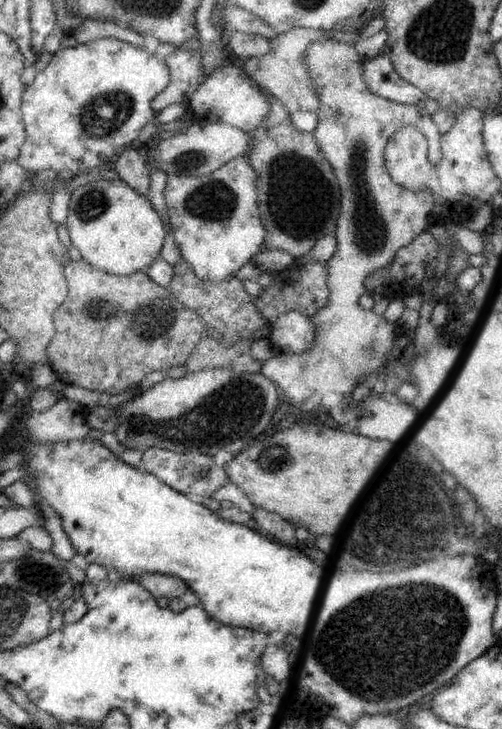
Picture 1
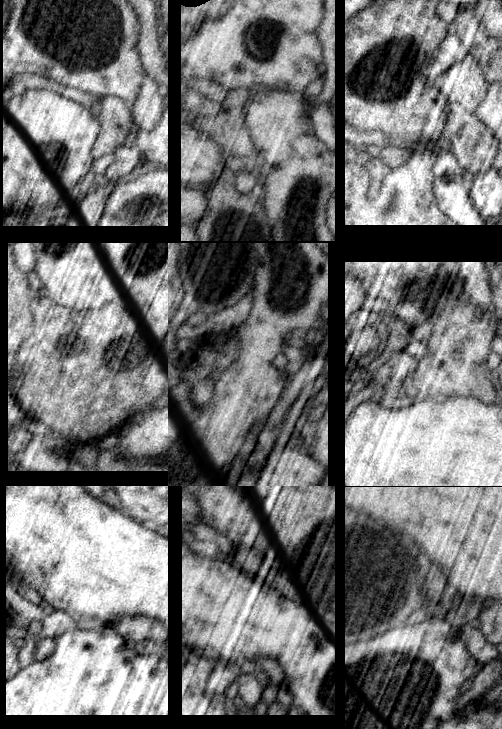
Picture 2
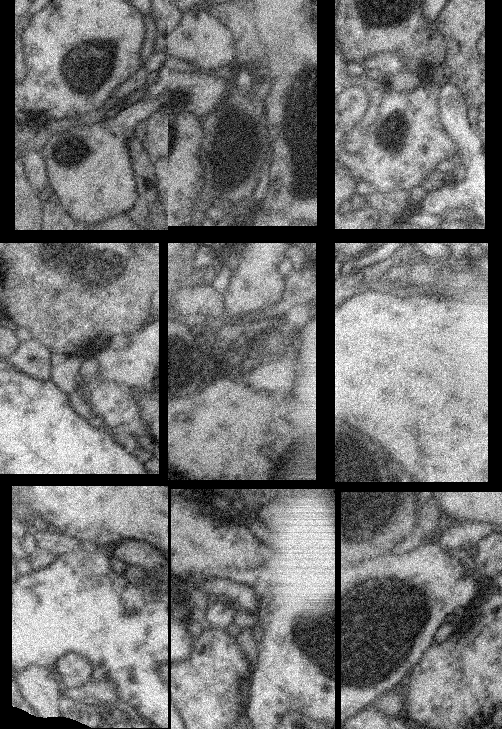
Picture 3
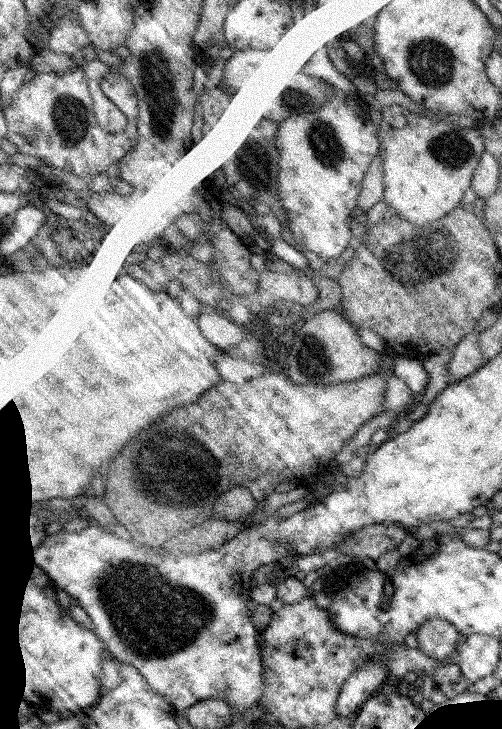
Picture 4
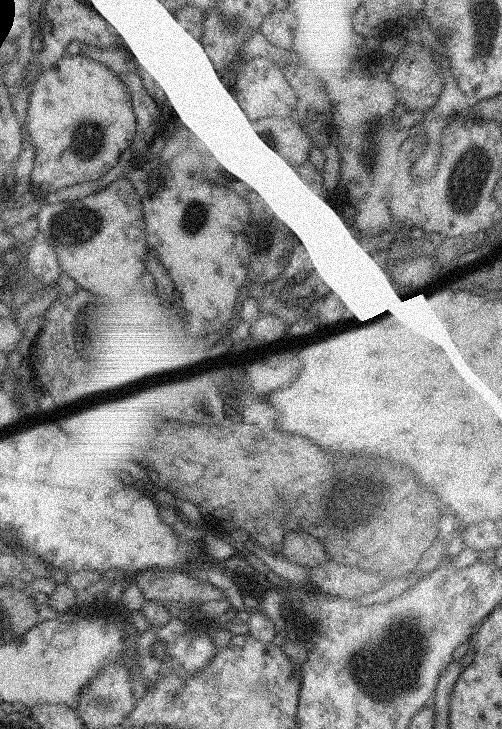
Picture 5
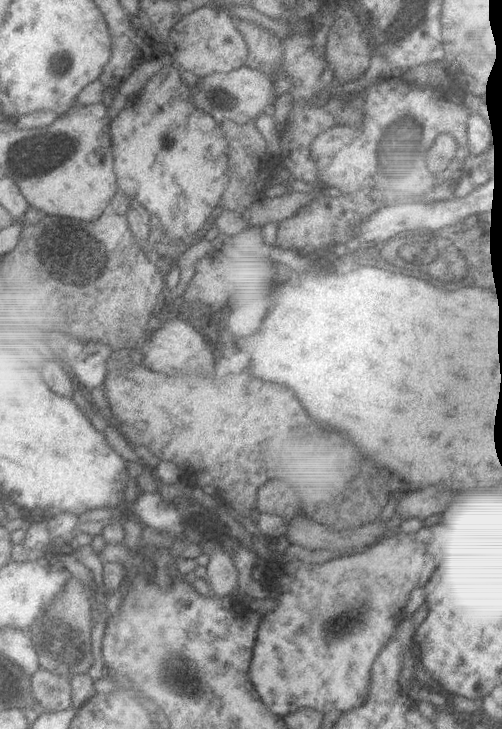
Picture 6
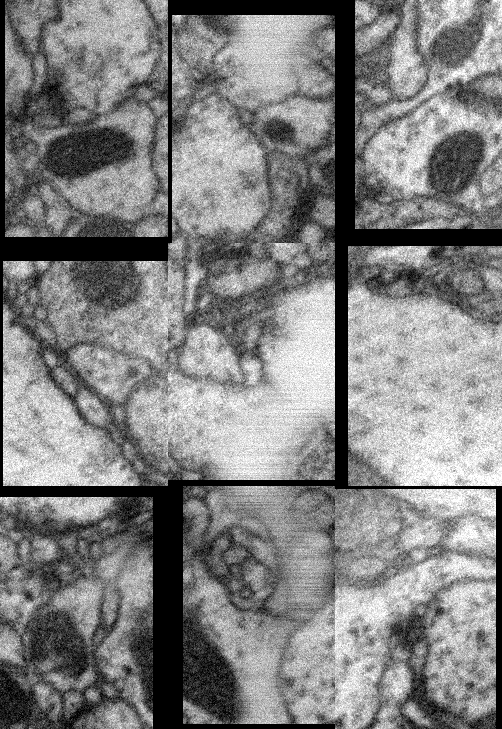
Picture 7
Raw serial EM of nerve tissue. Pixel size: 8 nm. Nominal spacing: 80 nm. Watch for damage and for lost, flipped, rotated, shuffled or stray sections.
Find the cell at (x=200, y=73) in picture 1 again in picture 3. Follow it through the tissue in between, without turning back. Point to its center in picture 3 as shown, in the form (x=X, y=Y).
(x=165, y=4)

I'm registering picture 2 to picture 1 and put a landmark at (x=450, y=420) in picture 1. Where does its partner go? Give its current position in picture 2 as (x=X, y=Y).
(x=424, y=491)

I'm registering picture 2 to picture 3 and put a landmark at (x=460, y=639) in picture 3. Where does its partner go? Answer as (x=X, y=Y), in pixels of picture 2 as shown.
(x=469, y=712)

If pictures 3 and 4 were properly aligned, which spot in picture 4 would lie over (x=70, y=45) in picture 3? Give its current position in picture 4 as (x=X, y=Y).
(x=446, y=41)

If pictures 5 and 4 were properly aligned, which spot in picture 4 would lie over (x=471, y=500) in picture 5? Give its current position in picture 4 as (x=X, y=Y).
(x=75, y=476)

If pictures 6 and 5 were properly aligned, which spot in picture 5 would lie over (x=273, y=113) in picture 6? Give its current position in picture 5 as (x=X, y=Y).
(x=330, y=159)

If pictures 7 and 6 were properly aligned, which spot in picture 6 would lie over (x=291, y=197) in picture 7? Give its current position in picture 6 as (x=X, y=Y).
(x=249, y=167)

